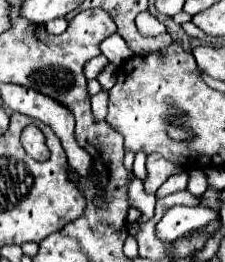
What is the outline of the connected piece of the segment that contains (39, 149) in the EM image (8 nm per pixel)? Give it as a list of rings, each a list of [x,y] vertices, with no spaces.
[[[31,126],[23,132],[21,144],[23,144],[25,152],[36,161],[44,162],[50,157],[50,151],[46,146],[43,133],[35,132]]]

